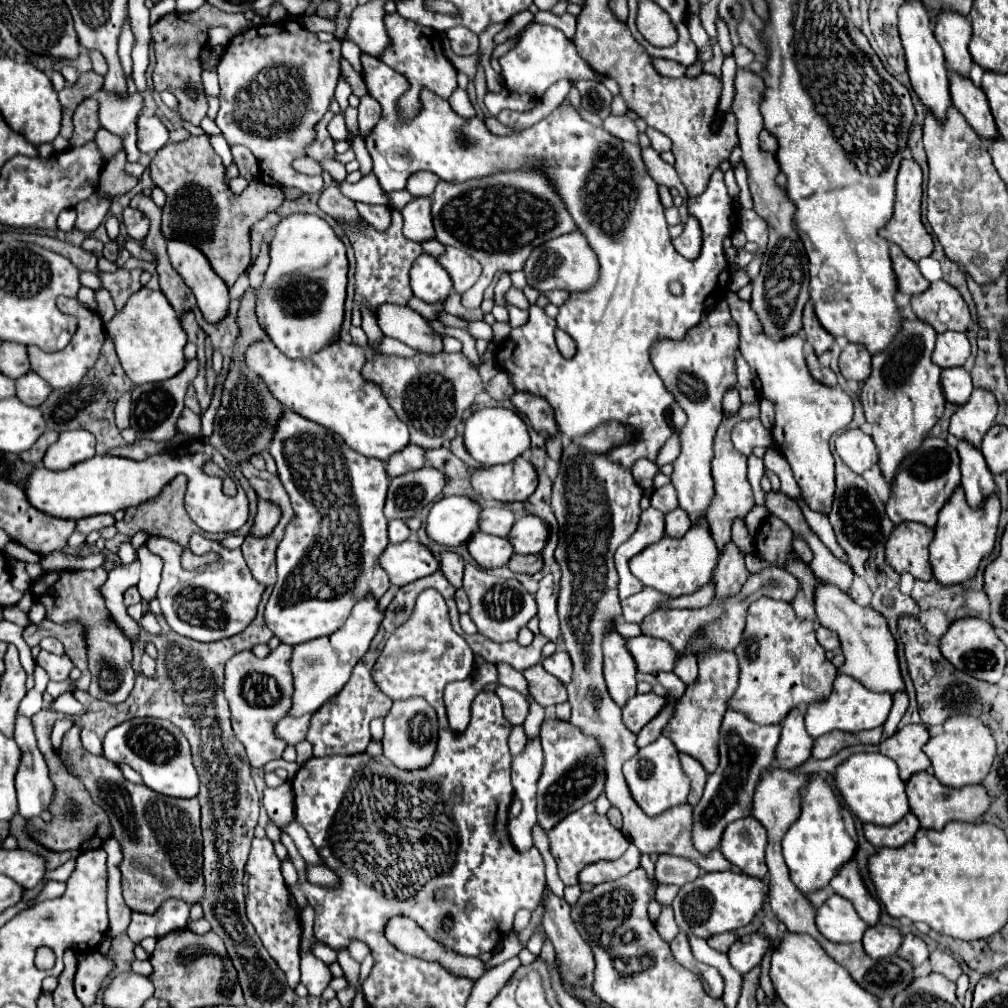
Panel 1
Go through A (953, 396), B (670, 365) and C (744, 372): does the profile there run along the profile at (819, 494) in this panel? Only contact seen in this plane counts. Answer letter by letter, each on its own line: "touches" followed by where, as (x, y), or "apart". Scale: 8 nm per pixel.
A: apart
B: touches (735, 323)
C: touches (748, 366)

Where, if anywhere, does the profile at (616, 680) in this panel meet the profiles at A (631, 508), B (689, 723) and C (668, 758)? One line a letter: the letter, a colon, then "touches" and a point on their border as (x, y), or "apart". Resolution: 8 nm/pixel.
A: touches (602, 667)
B: apart
C: apart

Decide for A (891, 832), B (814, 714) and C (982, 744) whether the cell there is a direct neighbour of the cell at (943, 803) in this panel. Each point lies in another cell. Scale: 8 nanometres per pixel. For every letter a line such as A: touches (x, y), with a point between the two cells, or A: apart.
A: touches (916, 817)
B: apart
C: touches (951, 787)

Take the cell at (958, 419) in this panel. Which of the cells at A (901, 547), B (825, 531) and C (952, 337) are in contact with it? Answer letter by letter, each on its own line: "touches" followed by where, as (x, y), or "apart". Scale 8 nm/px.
A: apart
B: apart
C: apart

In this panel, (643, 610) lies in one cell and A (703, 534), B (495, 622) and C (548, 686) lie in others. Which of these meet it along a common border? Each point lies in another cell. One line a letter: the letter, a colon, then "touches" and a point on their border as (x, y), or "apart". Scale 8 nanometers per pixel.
A: touches (657, 591)
B: apart
C: apart

